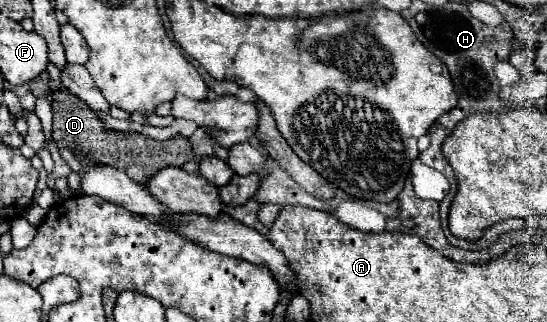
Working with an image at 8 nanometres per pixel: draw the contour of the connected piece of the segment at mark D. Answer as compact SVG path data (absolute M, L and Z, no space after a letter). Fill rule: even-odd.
M42 72L28 84L30 92L40 98L40 96L50 96L52 94L52 114L54 114L54 142L58 148L70 148L78 146L90 160L108 164L114 168L122 168L134 182L146 184L146 180L158 172L164 166L182 166L188 160L194 160L194 152L190 146L190 140L186 136L174 136L164 142L156 142L150 136L138 134L138 132L118 132L104 128L100 118L96 116L94 110L90 110L84 100L80 100L76 94L68 92L66 88L60 90L50 90L50 76L48 72Z

